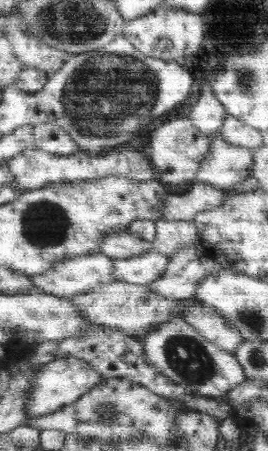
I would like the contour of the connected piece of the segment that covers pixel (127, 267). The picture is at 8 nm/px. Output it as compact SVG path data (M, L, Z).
M157 250L133 256L125 259L113 259L115 265L115 277L119 282L129 282L131 284L149 285L167 270L169 255L161 254Z

